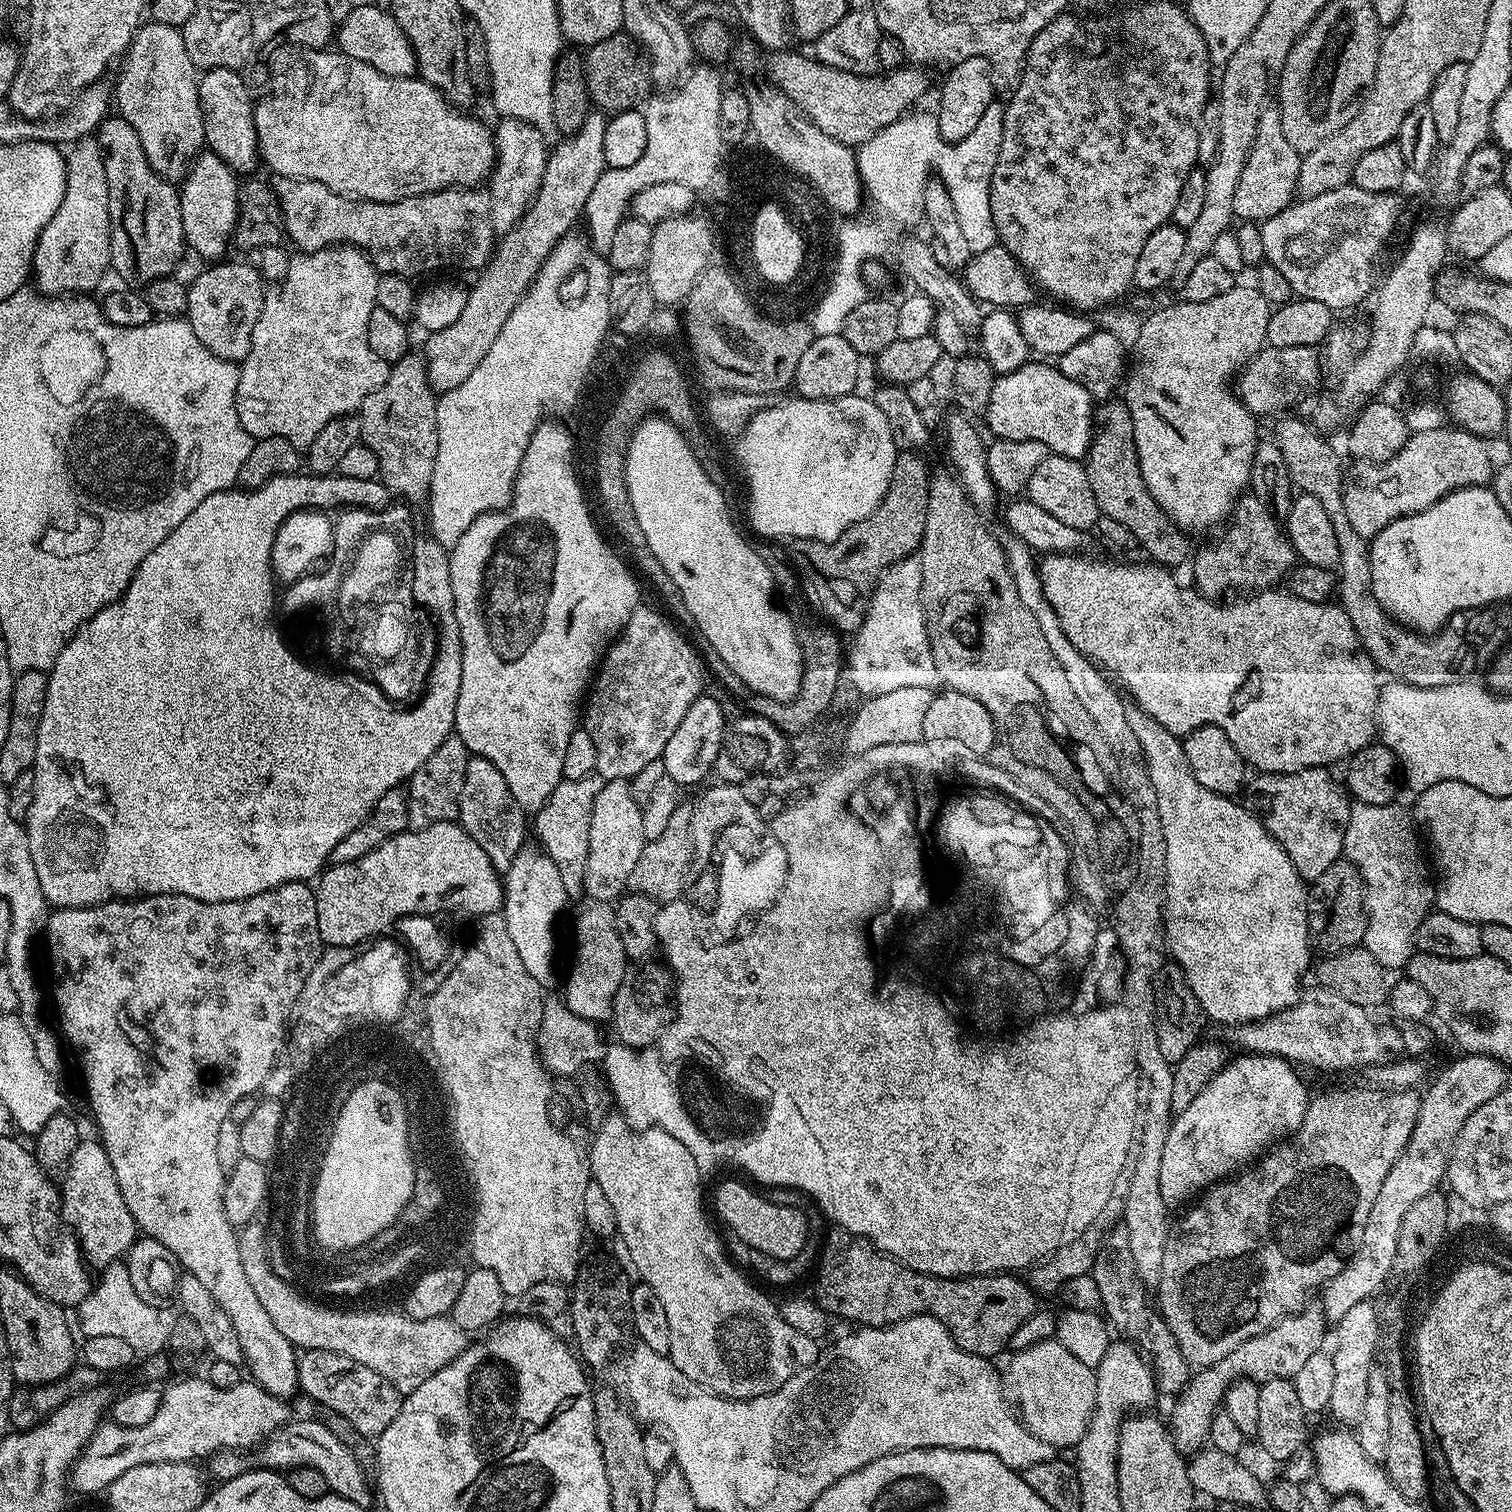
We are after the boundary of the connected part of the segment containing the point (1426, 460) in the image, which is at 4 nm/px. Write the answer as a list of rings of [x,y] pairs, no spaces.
[[[1454,426],[1435,428],[1434,430],[1422,430],[1412,432],[1408,437],[1406,446],[1381,464],[1353,463],[1352,469],[1344,472],[1342,482],[1342,506],[1346,506],[1346,518],[1354,525],[1354,530],[1365,538],[1378,535],[1390,522],[1394,522],[1400,516],[1409,516],[1415,512],[1426,510],[1434,506],[1446,494],[1450,494],[1459,488],[1478,488],[1487,485],[1492,479],[1494,463],[1492,456],[1483,439],[1474,434]]]

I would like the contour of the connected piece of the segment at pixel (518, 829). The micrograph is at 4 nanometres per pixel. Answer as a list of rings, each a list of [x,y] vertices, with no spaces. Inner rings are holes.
[[[469,755],[466,782],[462,782],[458,822],[468,831],[470,838],[474,838],[474,842],[486,850],[486,858],[490,858],[490,862],[501,874],[507,873],[526,843],[524,819],[524,807],[514,798],[514,794],[510,794],[510,786],[506,786],[502,770],[498,770],[498,766],[486,758]]]

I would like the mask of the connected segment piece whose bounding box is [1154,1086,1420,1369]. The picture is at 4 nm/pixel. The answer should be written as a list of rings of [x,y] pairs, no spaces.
[[[1363,1087],[1340,1088],[1337,1092],[1324,1092],[1321,1096],[1315,1095],[1309,1099],[1302,1126],[1291,1139],[1273,1147],[1263,1159],[1253,1163],[1247,1170],[1241,1171],[1235,1178],[1225,1179],[1207,1189],[1187,1209],[1189,1212],[1177,1224],[1175,1221],[1168,1234],[1166,1250],[1162,1254],[1162,1278],[1154,1289],[1154,1296],[1160,1299],[1158,1311],[1164,1317],[1166,1326],[1170,1326],[1178,1342],[1178,1350],[1182,1350],[1189,1365],[1201,1369],[1222,1362],[1222,1358],[1226,1358],[1226,1354],[1234,1354],[1234,1350],[1238,1350],[1242,1342],[1270,1330],[1270,1326],[1277,1324],[1284,1316],[1292,1316],[1301,1311],[1311,1301],[1308,1299],[1311,1298],[1312,1291],[1315,1288],[1316,1291],[1323,1289],[1329,1280],[1333,1280],[1348,1265],[1348,1261],[1358,1250],[1362,1242],[1362,1230],[1366,1230],[1366,1217],[1370,1215],[1370,1206],[1374,1206],[1374,1198],[1378,1198],[1378,1190],[1382,1190],[1382,1182],[1386,1182],[1390,1166],[1398,1162],[1406,1142],[1410,1142],[1410,1134],[1414,1130],[1414,1122],[1420,1109],[1420,1096],[1415,1091],[1390,1092],[1382,1088]]]

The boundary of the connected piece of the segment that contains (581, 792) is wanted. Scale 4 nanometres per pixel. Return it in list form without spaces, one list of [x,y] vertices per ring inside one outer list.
[[[598,775],[578,778],[577,780],[561,779],[560,785],[550,794],[550,798],[534,814],[536,820],[536,836],[539,847],[544,849],[544,854],[558,866],[558,875],[562,877],[562,886],[570,898],[584,896],[584,875],[586,874],[586,854],[590,854],[590,814],[594,810],[594,798],[598,798],[598,790],[606,781]]]

